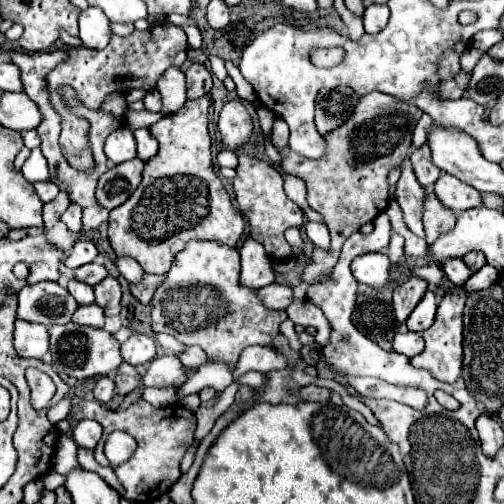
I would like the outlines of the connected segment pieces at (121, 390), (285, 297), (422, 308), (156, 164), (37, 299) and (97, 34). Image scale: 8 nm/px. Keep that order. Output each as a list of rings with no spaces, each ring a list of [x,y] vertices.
[[[122,362],[116,370],[116,378],[114,378],[114,384],[116,384],[116,394],[130,394],[140,382],[140,374],[134,366],[130,366],[128,362]]]
[[[270,284],[258,290],[258,296],[262,298],[264,306],[272,308],[272,310],[286,310],[294,296],[292,296],[292,286],[286,284]]]
[[[428,290],[424,294],[424,298],[420,300],[420,304],[408,316],[408,320],[406,320],[408,330],[412,330],[412,332],[424,332],[426,328],[430,328],[432,322],[434,322],[434,316],[436,316],[436,308],[438,308],[436,294]]]
[[[204,94],[202,98],[188,100],[184,108],[176,114],[164,116],[160,122],[150,126],[152,136],[158,140],[160,148],[158,154],[152,156],[144,164],[142,172],[142,184],[134,190],[130,200],[126,200],[122,206],[114,208],[108,218],[108,238],[110,246],[116,252],[116,256],[132,256],[144,272],[150,274],[166,274],[166,270],[172,264],[172,258],[176,252],[180,252],[188,240],[216,240],[228,246],[236,246],[238,238],[244,232],[244,218],[242,214],[232,206],[228,192],[224,190],[220,178],[214,174],[212,164],[212,150],[210,150],[210,134],[208,134],[208,112],[210,112],[210,94]]]
[[[58,282],[28,284],[18,292],[18,318],[40,322],[44,326],[66,324],[78,308],[78,302]]]
[[[100,8],[80,12],[80,40],[86,48],[104,48],[110,38],[110,20]]]

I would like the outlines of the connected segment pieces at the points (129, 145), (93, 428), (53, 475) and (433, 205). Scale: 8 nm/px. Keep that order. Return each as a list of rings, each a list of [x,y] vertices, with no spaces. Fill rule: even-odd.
[[[120,126],[116,132],[112,132],[106,140],[104,152],[114,164],[132,160],[136,156],[136,140],[132,136],[132,130],[126,126]]]
[[[80,420],[74,430],[72,430],[72,436],[76,440],[76,444],[80,448],[86,448],[86,450],[94,450],[100,436],[102,436],[102,426],[94,420]]]
[[[50,470],[50,472],[46,472],[46,474],[42,476],[42,482],[44,482],[44,488],[46,488],[46,490],[56,490],[58,486],[64,484],[64,478],[62,478],[58,472]]]
[[[426,194],[422,222],[424,222],[426,240],[428,240],[428,244],[432,244],[440,234],[446,234],[446,232],[450,232],[450,228],[454,228],[456,218],[452,216],[452,212],[448,208],[444,208],[440,204],[440,200],[434,194]]]

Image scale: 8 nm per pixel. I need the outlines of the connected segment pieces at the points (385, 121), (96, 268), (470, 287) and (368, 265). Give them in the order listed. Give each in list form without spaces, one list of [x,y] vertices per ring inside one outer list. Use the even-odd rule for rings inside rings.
[[[370,92],[360,96],[350,120],[334,128],[324,136],[326,140],[326,156],[318,160],[310,160],[298,156],[288,146],[276,148],[282,162],[282,170],[286,174],[298,176],[306,182],[306,200],[308,206],[324,216],[324,222],[332,236],[332,246],[324,252],[322,258],[312,258],[306,264],[302,280],[316,280],[320,274],[330,272],[338,262],[344,240],[360,230],[360,226],[372,222],[378,214],[382,214],[388,206],[388,170],[392,166],[400,166],[410,150],[410,138],[416,122],[424,112],[416,106],[410,106],[394,96],[382,92]]]
[[[90,262],[90,264],[74,270],[74,276],[76,276],[78,280],[94,286],[94,284],[98,284],[102,278],[108,276],[108,270],[106,270],[102,264],[98,264],[98,262]]]
[[[489,264],[483,266],[478,272],[474,273],[466,282],[467,292],[480,291],[490,287],[499,277],[499,272]]]
[[[368,252],[352,260],[354,278],[372,288],[384,288],[390,284],[388,270],[390,270],[390,260],[384,254]]]

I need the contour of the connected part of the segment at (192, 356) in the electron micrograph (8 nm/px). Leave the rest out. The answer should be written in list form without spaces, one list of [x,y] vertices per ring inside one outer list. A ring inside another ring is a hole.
[[[188,346],[184,352],[176,354],[184,366],[200,366],[206,362],[206,354],[198,346]]]

